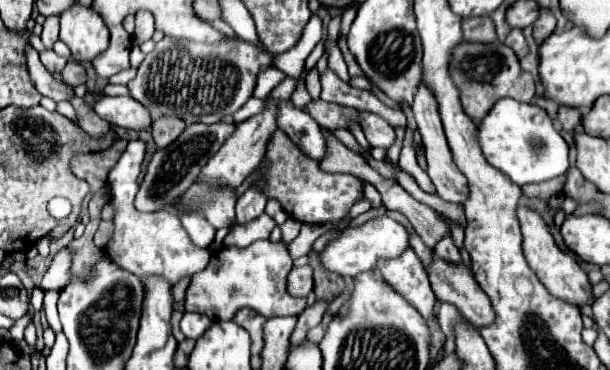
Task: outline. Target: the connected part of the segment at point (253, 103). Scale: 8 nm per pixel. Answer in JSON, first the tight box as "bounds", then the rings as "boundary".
{"bounds":[234,97,264,123],"boundary":[[[250,97],[236,113],[234,113],[234,119],[236,119],[236,123],[240,123],[240,121],[246,121],[250,115],[256,115],[258,111],[262,111],[262,107],[264,107],[264,101],[262,99],[256,99],[256,97]]]}

